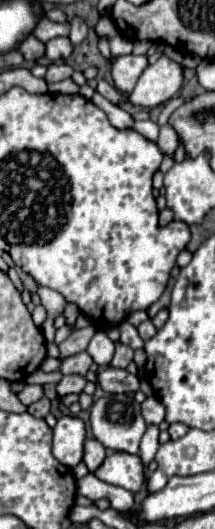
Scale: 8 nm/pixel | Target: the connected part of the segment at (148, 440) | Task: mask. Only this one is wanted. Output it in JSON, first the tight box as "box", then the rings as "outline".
{"box":[139,425,160,489],"outline":[[[150,425],[140,442],[139,455],[144,464],[144,489],[146,489],[146,481],[148,479],[148,464],[154,459],[154,456],[160,447],[159,433],[160,430],[158,426]]]}

